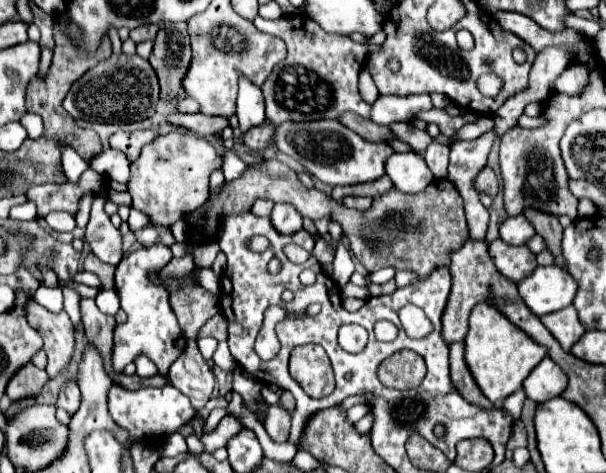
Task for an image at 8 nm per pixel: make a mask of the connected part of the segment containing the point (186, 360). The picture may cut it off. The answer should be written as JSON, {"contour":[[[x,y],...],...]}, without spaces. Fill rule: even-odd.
{"contour":[[[187,341],[185,351],[169,367],[169,381],[173,387],[189,397],[191,405],[197,411],[205,407],[205,403],[211,399],[215,377],[207,361],[199,353],[197,341]]]}

